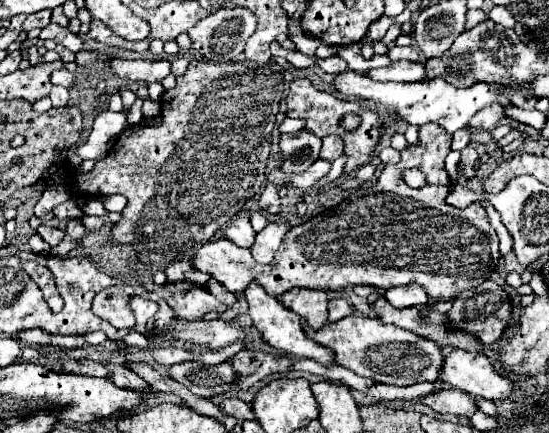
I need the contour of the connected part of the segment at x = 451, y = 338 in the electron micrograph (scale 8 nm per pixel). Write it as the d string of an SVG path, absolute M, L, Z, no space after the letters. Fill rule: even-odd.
M378 295L370 307L382 323L414 331L416 335L436 341L442 347L458 347L472 353L484 351L484 345L478 343L478 335L462 333L460 329L446 329L446 313L436 311L430 303L414 305L410 309L394 309L384 295Z

